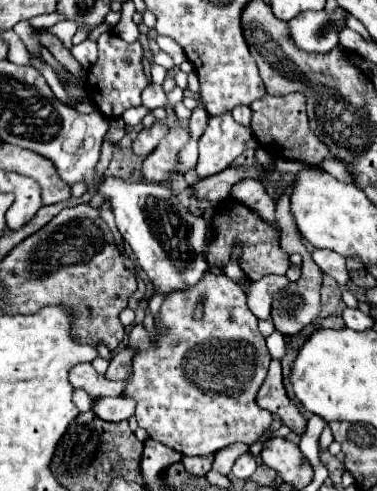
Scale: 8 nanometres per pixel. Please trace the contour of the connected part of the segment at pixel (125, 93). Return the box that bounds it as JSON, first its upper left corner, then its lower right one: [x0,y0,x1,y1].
[85,33,149,119]

